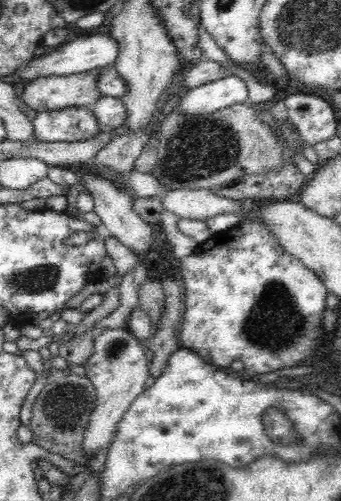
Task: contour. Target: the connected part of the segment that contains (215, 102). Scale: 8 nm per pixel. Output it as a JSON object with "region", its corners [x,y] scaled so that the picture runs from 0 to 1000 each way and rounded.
{"region":[[[660,152],[613,168],[531,184],[516,212],[543,230],[592,230],[707,210],[724,200],[727,176],[701,154]]]}

